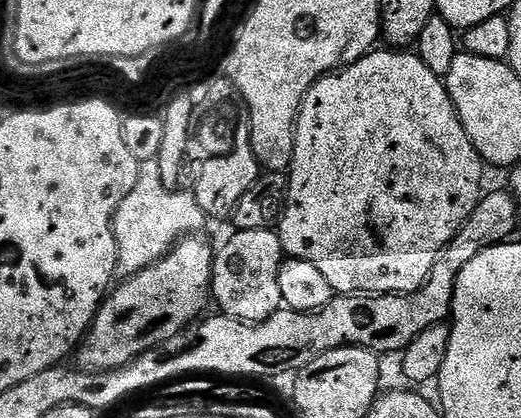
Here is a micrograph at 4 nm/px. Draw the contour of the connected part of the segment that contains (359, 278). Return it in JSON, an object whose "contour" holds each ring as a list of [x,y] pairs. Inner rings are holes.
{"contour":[[[372,50],[346,68],[323,76],[305,94],[295,123],[295,153],[287,181],[287,208],[277,225],[284,253],[290,259],[310,262],[312,266],[317,266],[317,270],[321,270],[323,277],[329,281],[332,293],[340,296],[402,294],[418,290],[431,277],[433,266],[439,261],[439,255],[443,253],[447,243],[463,229],[464,222],[479,205],[481,193],[484,191],[485,165],[473,142],[469,142],[465,126],[461,126],[457,110],[447,93],[444,77],[433,74],[433,70],[429,70],[429,66],[425,66],[425,62],[421,62],[421,58],[414,51],[379,51]]]}

